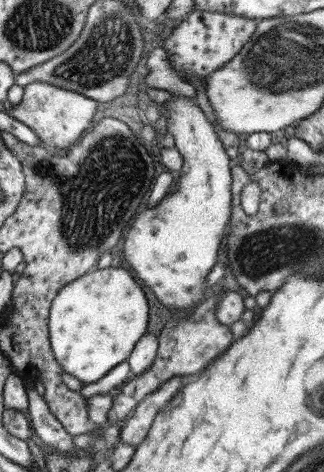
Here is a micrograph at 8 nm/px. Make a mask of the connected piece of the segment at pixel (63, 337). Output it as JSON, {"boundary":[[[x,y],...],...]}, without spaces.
{"boundary":[[[120,266],[83,274],[65,283],[50,303],[47,330],[51,352],[63,372],[83,385],[97,382],[111,368],[127,360],[147,327],[148,307],[143,291]]]}

